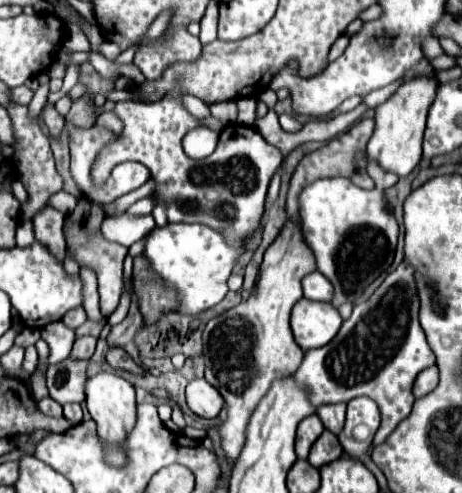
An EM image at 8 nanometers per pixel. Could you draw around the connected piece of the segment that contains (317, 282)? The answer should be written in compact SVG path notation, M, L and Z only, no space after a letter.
M313 271L313 273L305 275L301 283L303 283L303 295L307 299L313 299L313 301L331 301L333 287L329 285L329 279L323 273Z

